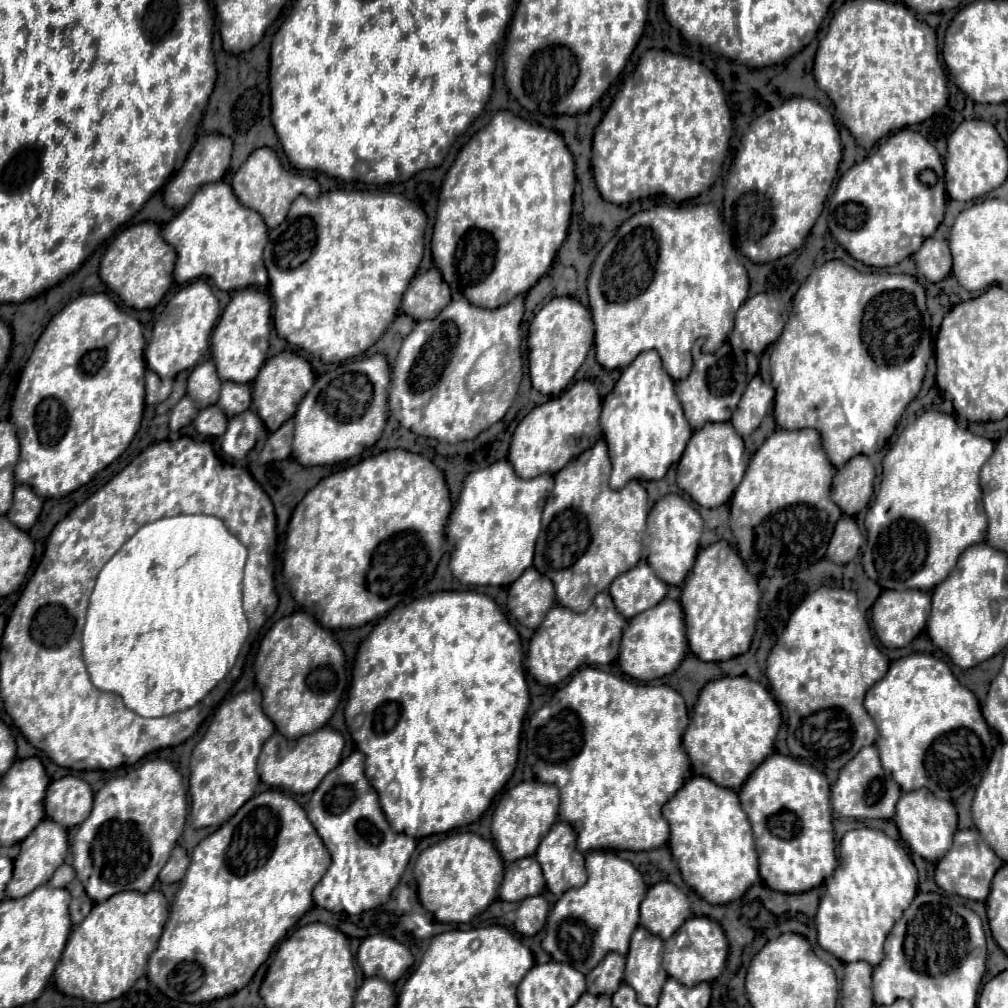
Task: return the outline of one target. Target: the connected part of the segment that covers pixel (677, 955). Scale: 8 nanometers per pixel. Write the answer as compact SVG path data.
M692 916L684 922L684 930L688 934L690 944L686 948L666 948L664 956L662 956L662 968L668 972L670 978L674 978L686 986L716 980L722 974L726 956L728 956L728 938L726 938L722 926L712 918Z

